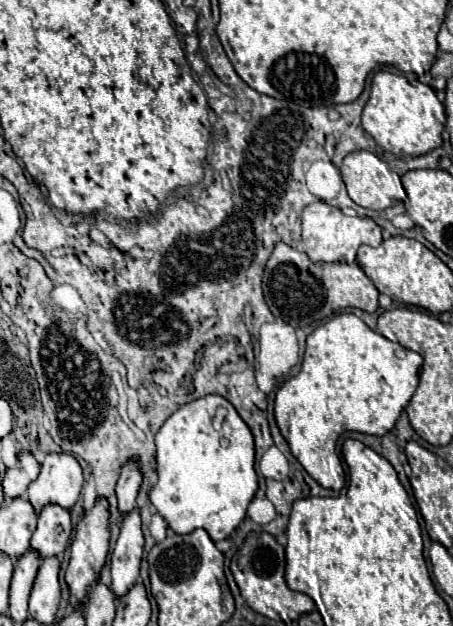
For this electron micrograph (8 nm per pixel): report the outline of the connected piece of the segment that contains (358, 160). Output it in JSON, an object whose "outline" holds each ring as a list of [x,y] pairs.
{"outline":[[[352,151],[344,157],[340,173],[350,199],[364,209],[396,205],[396,184],[390,167],[370,151]]]}

